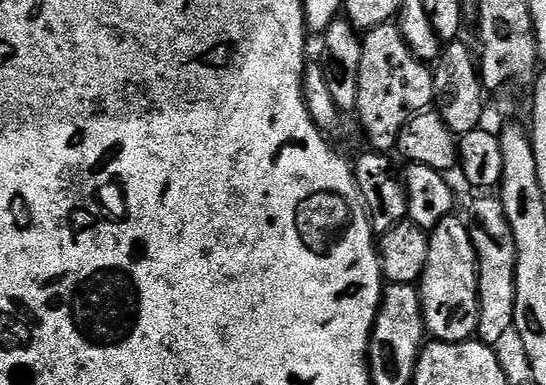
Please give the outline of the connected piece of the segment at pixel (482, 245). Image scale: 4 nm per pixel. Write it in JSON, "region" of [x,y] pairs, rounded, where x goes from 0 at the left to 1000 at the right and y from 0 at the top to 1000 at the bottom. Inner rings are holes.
{"region":[[[875,506],[861,532],[868,574],[861,584],[864,631],[875,665],[875,862],[874,883],[899,901],[936,873],[945,818],[945,621],[923,558],[918,509]]]}

